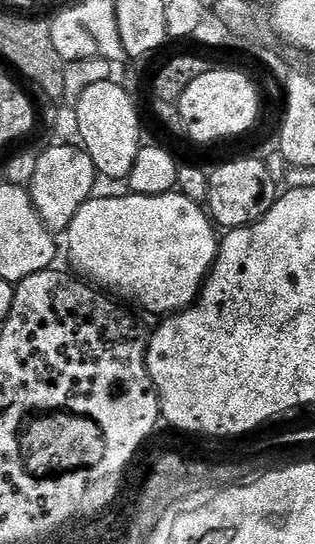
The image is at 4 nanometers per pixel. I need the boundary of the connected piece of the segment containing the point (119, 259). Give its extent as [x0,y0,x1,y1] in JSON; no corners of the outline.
[65,191,221,315]

